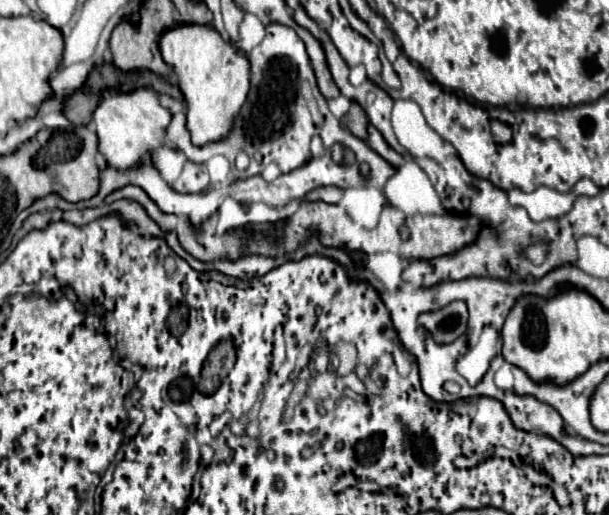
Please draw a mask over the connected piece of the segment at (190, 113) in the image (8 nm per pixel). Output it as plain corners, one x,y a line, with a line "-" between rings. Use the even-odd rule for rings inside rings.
177,25
175,29
167,29
167,33
159,35
159,53
163,61
173,69
177,75
177,85
183,93
185,107
187,107
187,131
193,137
193,145
205,145
209,141
217,141
225,137
237,117
241,105
247,99
249,91
249,75
251,65
249,59
241,49
223,41
219,31
213,25

